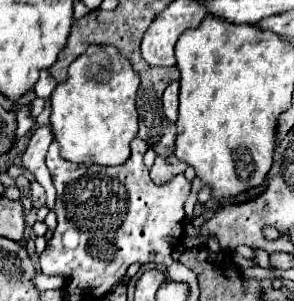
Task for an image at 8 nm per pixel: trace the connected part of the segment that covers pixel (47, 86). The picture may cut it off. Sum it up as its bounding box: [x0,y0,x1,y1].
[34,70,58,100]

